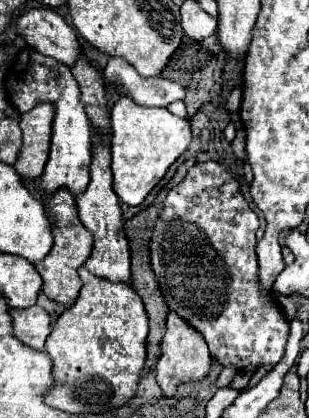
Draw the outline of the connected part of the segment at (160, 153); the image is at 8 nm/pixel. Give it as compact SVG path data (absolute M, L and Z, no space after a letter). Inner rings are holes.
M121 97L111 109L111 129L113 191L127 205L141 205L171 163L187 149L191 141L189 119L175 117L165 107L143 107L129 97Z

